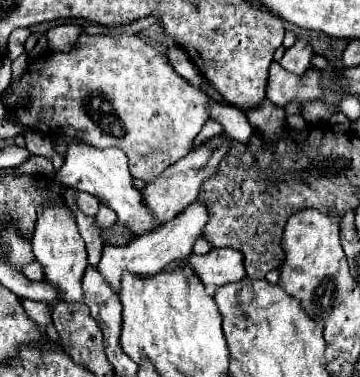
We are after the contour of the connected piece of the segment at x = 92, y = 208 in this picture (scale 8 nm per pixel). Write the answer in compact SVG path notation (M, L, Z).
M77 191L76 203L81 212L83 212L83 214L87 214L87 216L95 216L95 214L97 214L97 210L99 210L99 204L101 204L95 196L87 192L80 191Z

